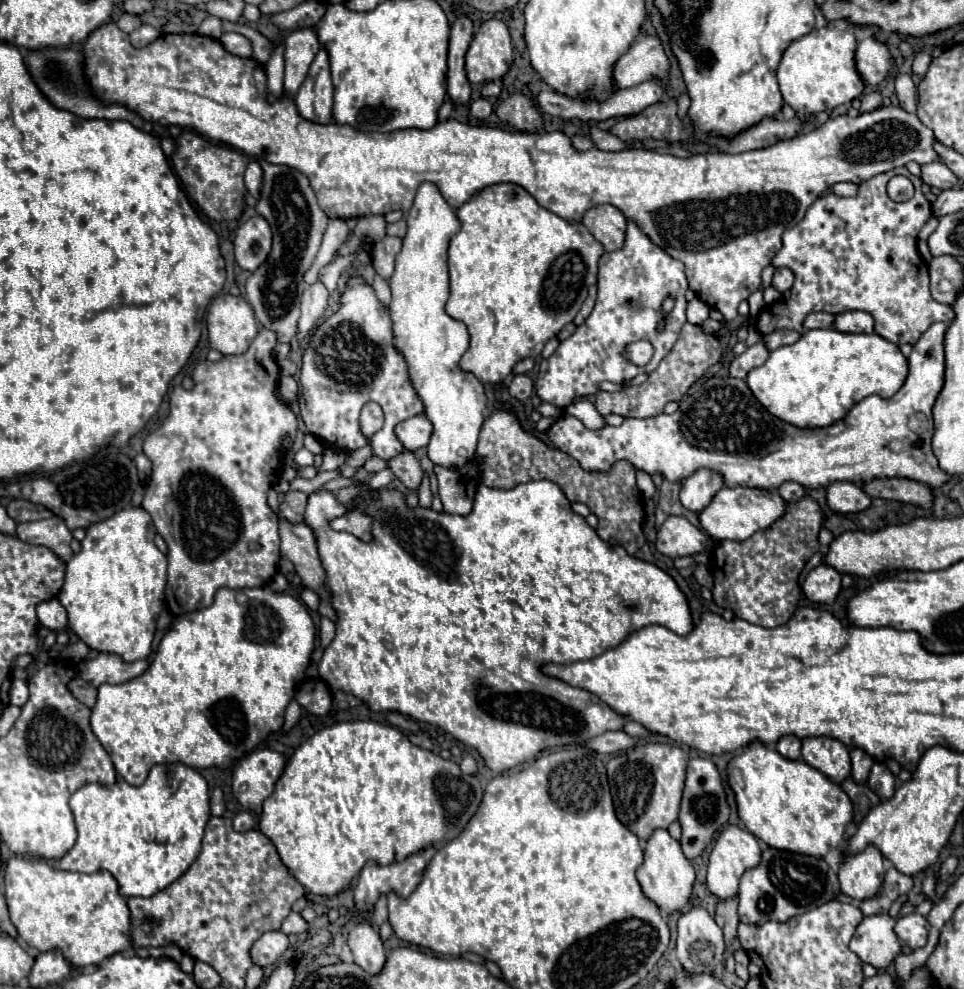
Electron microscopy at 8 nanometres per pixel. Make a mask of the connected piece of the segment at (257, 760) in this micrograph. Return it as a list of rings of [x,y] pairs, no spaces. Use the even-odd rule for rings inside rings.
[[[259,748],[233,770],[233,796],[245,806],[259,812],[265,798],[271,796],[275,782],[285,770],[285,756],[271,748]]]

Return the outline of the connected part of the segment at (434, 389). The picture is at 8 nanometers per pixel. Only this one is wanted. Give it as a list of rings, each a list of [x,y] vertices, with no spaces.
[[[423,182],[415,194],[413,206],[407,212],[407,236],[403,238],[403,250],[399,252],[395,260],[395,272],[389,280],[391,286],[391,306],[389,314],[393,320],[393,334],[395,334],[395,346],[401,350],[409,364],[411,382],[415,386],[417,396],[425,404],[425,416],[433,424],[433,436],[429,440],[429,458],[433,464],[443,468],[463,468],[467,462],[475,456],[477,438],[481,432],[481,426],[485,422],[485,390],[483,384],[473,376],[465,374],[459,368],[459,358],[465,354],[469,346],[469,334],[465,324],[449,318],[445,314],[445,302],[449,298],[449,274],[447,274],[447,248],[449,240],[461,230],[461,222],[455,214],[455,210],[447,204],[441,190],[433,182]]]

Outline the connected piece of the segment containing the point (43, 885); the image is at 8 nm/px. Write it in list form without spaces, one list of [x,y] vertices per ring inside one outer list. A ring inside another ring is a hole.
[[[15,856],[5,868],[5,898],[11,922],[29,946],[35,946],[39,952],[61,950],[69,964],[79,968],[91,964],[97,966],[101,960],[129,948],[139,952],[143,958],[165,956],[179,962],[183,956],[181,948],[175,944],[159,948],[137,948],[133,944],[127,902],[119,894],[117,880],[105,870],[95,874],[61,872],[45,860],[27,860],[23,856]]]

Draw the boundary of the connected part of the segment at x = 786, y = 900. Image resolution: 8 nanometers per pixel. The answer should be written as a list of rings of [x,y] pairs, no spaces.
[[[763,846],[761,864],[745,876],[741,876],[739,884],[739,920],[751,926],[763,926],[765,922],[777,920],[787,922],[789,918],[801,916],[821,904],[829,902],[831,896],[839,892],[837,874],[827,866],[823,858],[791,854],[785,850],[775,850]]]

